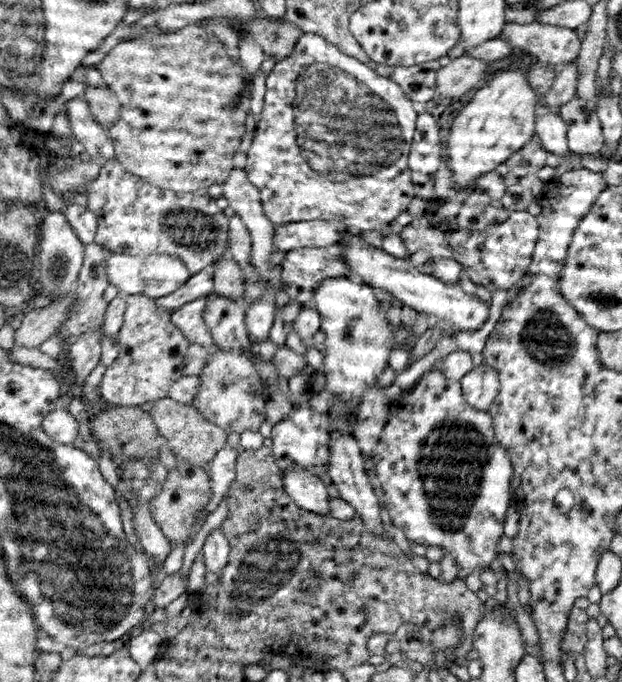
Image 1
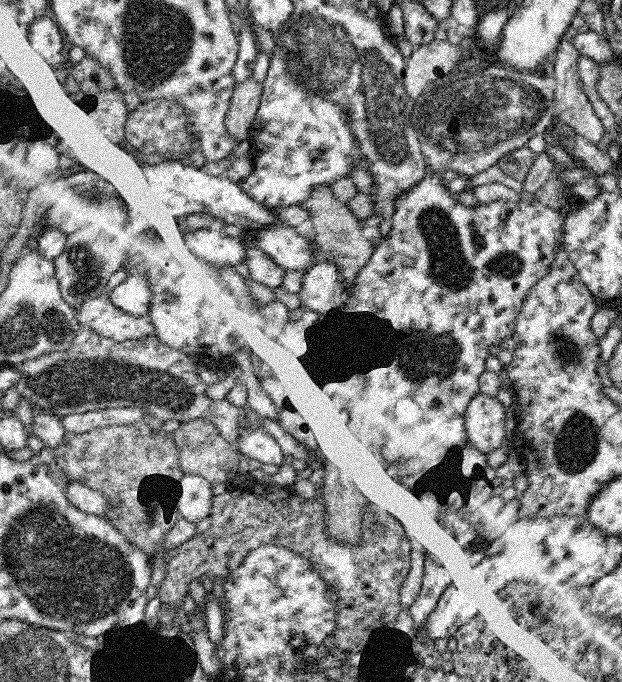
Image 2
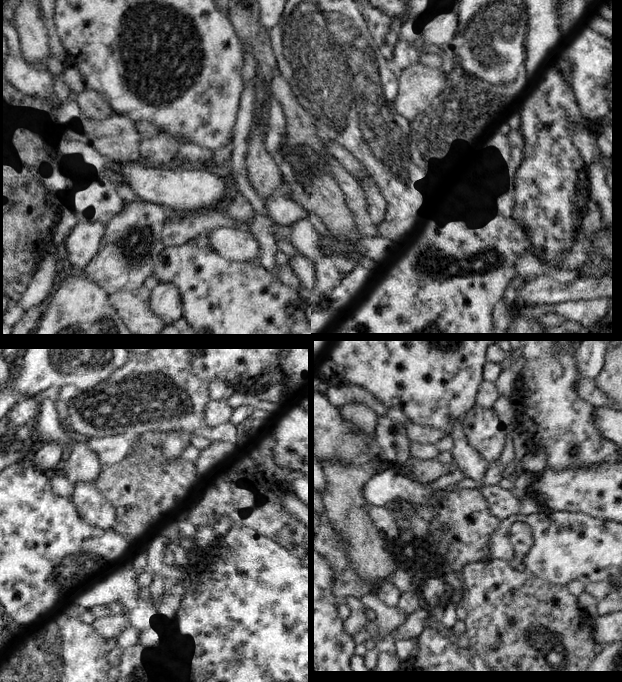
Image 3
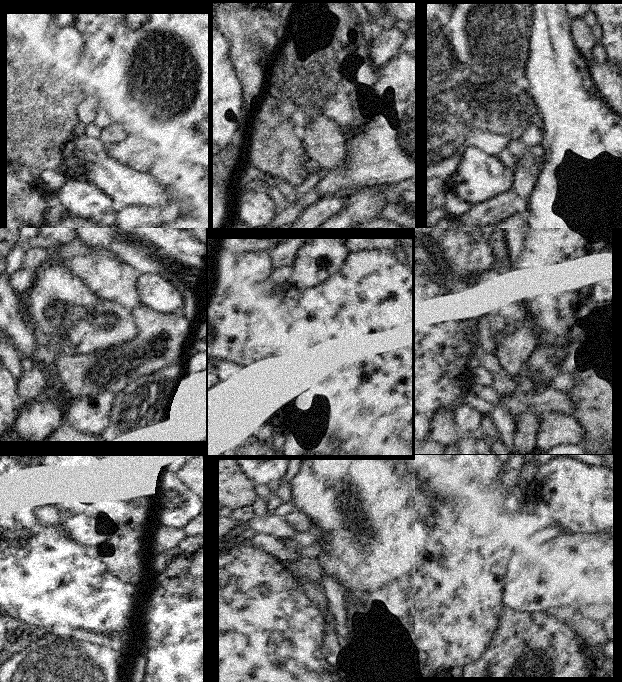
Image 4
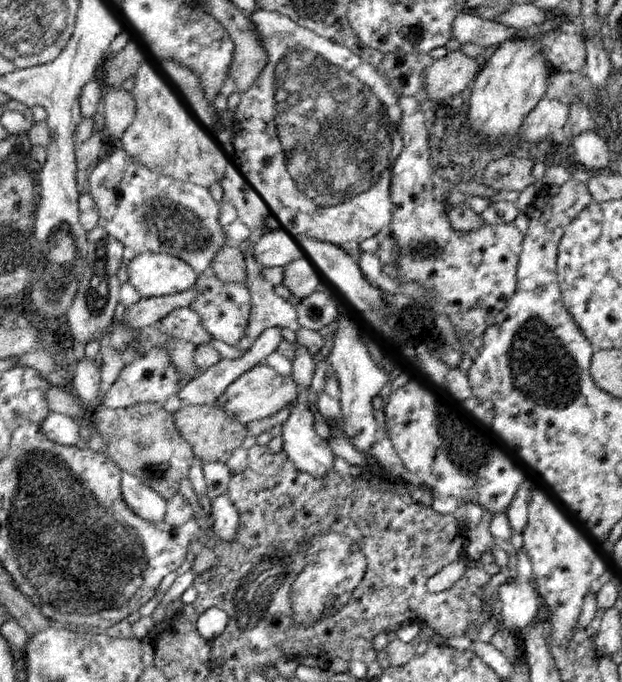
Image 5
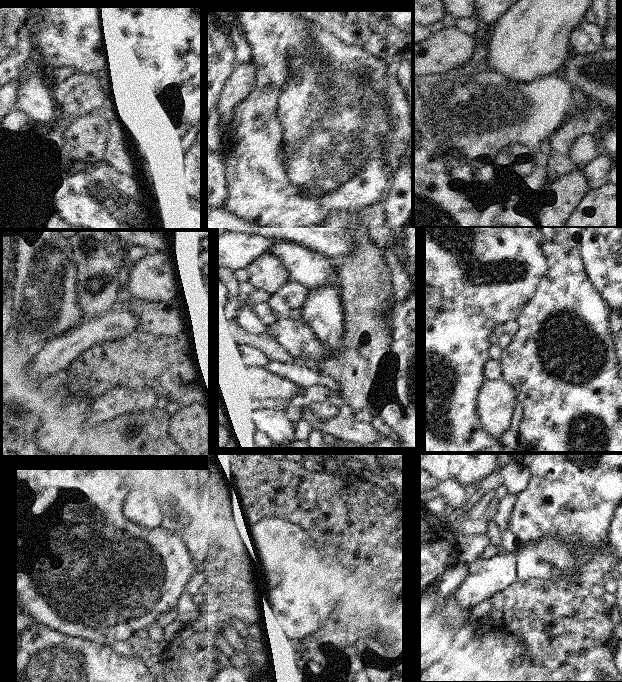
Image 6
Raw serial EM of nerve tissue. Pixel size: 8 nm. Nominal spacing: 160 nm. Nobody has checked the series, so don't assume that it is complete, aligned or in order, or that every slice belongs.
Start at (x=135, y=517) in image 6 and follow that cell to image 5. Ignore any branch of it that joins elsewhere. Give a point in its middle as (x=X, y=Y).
(x=142, y=500)

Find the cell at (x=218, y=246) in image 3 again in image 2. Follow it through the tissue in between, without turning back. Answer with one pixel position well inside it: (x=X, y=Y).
(x=214, y=245)

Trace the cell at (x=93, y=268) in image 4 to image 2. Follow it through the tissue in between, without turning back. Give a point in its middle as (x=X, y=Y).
(x=99, y=314)

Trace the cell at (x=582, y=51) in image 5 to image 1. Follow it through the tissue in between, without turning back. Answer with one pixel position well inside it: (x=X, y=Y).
(x=553, y=46)

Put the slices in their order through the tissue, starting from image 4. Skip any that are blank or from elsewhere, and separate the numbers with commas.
4, 3, 2, 6, 5, 1

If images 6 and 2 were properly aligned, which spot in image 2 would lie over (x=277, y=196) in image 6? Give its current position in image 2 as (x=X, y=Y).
(x=294, y=178)

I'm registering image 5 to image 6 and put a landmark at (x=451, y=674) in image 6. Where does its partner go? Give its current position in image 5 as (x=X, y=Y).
(x=447, y=662)

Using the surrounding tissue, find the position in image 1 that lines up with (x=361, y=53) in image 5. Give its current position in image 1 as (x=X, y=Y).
(x=367, y=64)

